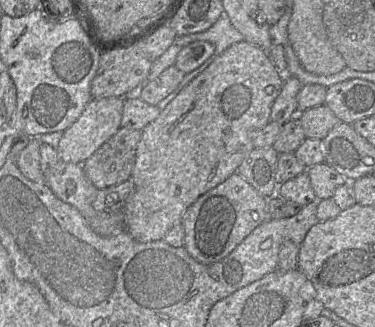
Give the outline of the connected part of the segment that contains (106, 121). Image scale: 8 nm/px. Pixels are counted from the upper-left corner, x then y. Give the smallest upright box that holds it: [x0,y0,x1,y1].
[57,98,124,164]

